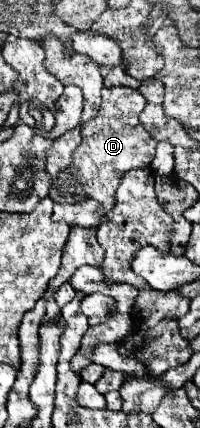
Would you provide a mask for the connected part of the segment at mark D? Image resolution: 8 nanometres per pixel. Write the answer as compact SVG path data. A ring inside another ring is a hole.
M114 87L102 89L102 105L94 119L82 125L82 143L72 153L72 165L58 175L56 189L60 193L76 193L78 181L84 193L96 199L102 205L102 213L108 213L116 203L116 189L120 179L130 169L146 169L150 167L156 151L156 141L148 137L148 131L140 125L140 111L144 109L146 99L128 87Z

